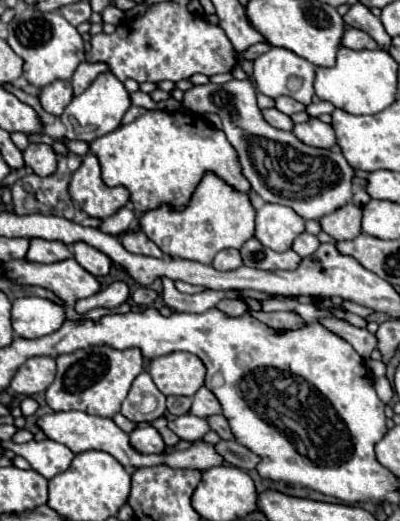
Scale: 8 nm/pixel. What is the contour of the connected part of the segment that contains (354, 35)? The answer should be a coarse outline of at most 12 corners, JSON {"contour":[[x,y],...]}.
{"contour":[[346,29],[348,49],[376,49],[376,41],[360,29]]}

